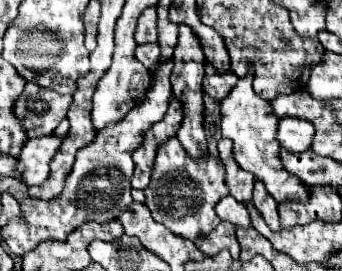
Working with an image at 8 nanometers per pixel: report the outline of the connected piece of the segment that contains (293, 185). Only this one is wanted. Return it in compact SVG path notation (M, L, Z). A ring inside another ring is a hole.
M249 71L247 77L239 79L233 91L225 97L225 101L221 101L221 133L223 137L233 141L233 157L237 165L253 173L255 179L265 185L265 189L277 203L283 203L283 201L307 203L311 197L309 187L301 183L297 175L289 173L279 159L281 147L277 145L277 139L275 139L279 119L271 113L271 103L255 95L251 81L253 81L253 71Z

